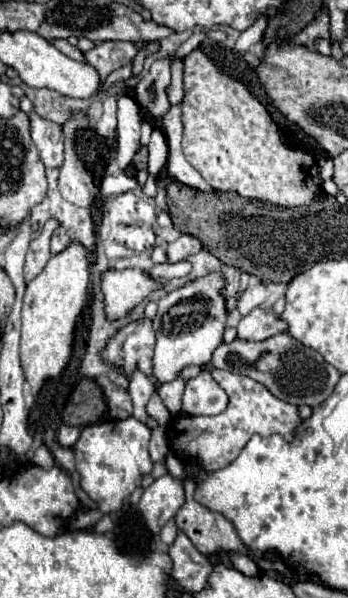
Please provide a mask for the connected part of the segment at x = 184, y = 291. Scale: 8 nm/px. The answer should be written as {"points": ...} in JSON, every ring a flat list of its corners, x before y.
{"points":[[209,272,201,278,189,280,181,288,171,290,159,300,157,316,155,316,155,356,153,356,153,372,159,382,171,382,177,372,185,366,197,364,203,366,211,360,213,350,223,342,225,322,227,322,227,306,225,306,225,278,221,272]]}

